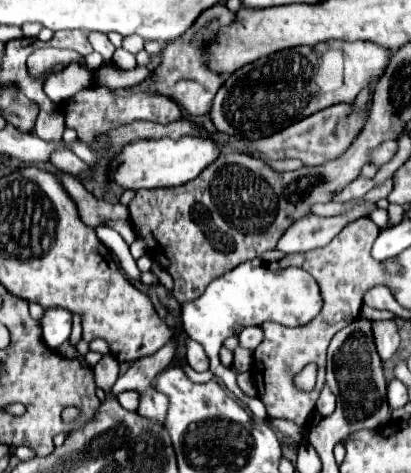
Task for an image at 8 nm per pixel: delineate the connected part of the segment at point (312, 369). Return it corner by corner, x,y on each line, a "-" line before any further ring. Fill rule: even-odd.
312,363
312,365
306,365
296,377
294,377
294,385
302,391
312,391
314,385
316,385
316,373
318,373
318,367

